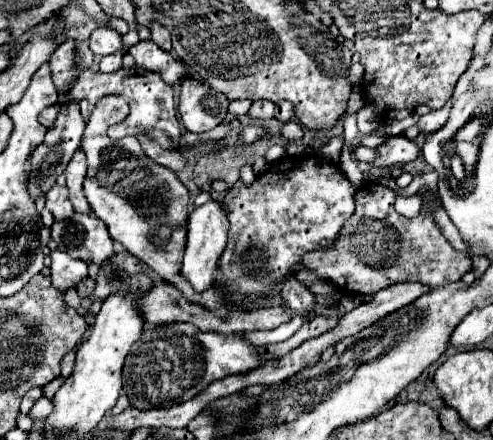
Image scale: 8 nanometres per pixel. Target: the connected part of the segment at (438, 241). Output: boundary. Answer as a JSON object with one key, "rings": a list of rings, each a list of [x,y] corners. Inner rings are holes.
{"rings":[[[374,182],[362,186],[354,194],[356,212],[348,218],[332,248],[306,254],[302,264],[314,270],[320,278],[356,294],[376,294],[378,290],[400,282],[420,282],[432,288],[458,282],[472,270],[472,258],[470,254],[456,252],[434,222],[432,208],[428,204],[436,202],[436,194],[428,190],[420,193],[424,207],[416,218],[408,220],[394,210],[394,190]]]}

